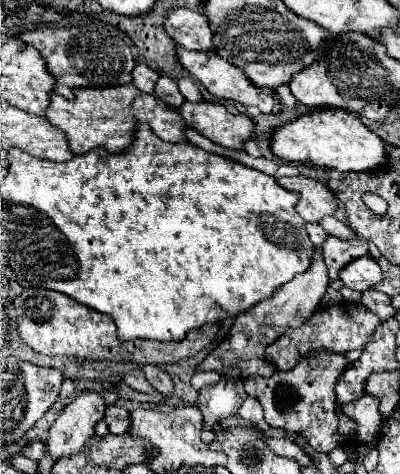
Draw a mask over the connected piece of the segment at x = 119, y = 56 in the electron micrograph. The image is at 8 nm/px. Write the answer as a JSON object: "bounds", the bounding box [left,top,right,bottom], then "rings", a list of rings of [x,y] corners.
{"bounds":[18,24,136,100],"rings":[[[102,24],[100,30],[88,26],[68,26],[56,30],[38,28],[18,34],[18,38],[22,38],[26,44],[32,44],[44,56],[48,72],[56,80],[54,92],[66,96],[68,100],[74,98],[74,88],[106,88],[132,82],[132,68],[136,66],[136,62],[122,36],[124,34],[112,24]]]}

